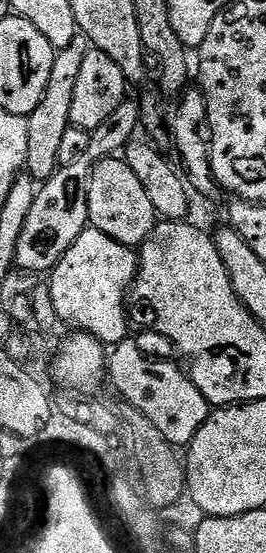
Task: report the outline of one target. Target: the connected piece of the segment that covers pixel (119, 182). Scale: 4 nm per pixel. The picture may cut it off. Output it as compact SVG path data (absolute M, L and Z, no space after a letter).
M106 159L94 167L89 183L88 224L92 228L103 231L103 235L111 235L111 239L119 243L139 247L151 235L158 220L155 207L151 207L151 199L147 199L147 191L143 191L143 183L135 179L135 171L131 171L124 160Z

